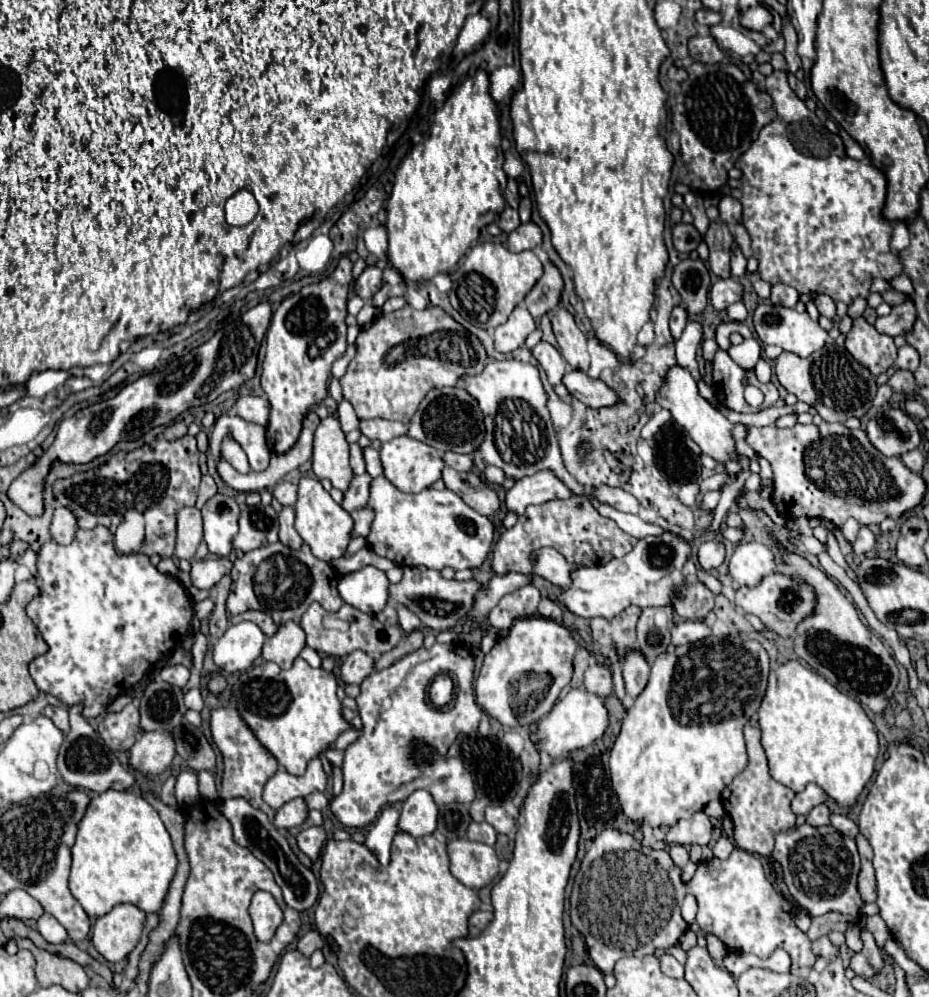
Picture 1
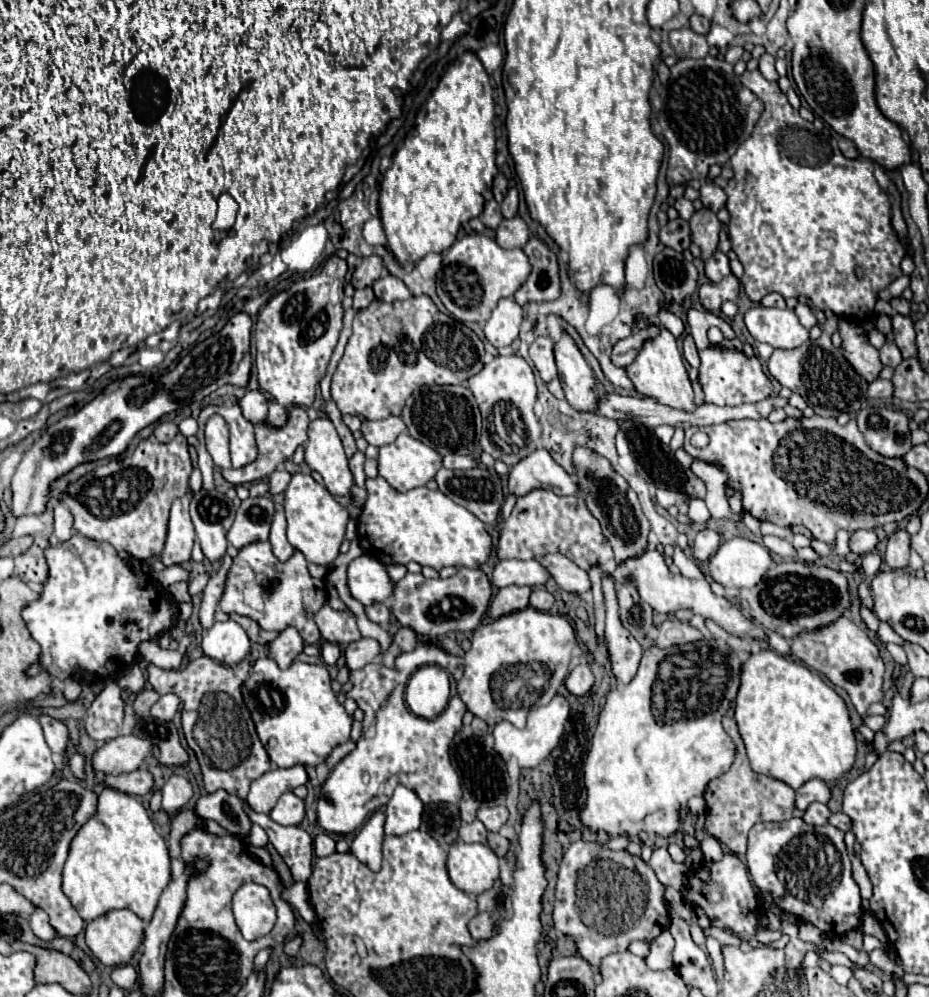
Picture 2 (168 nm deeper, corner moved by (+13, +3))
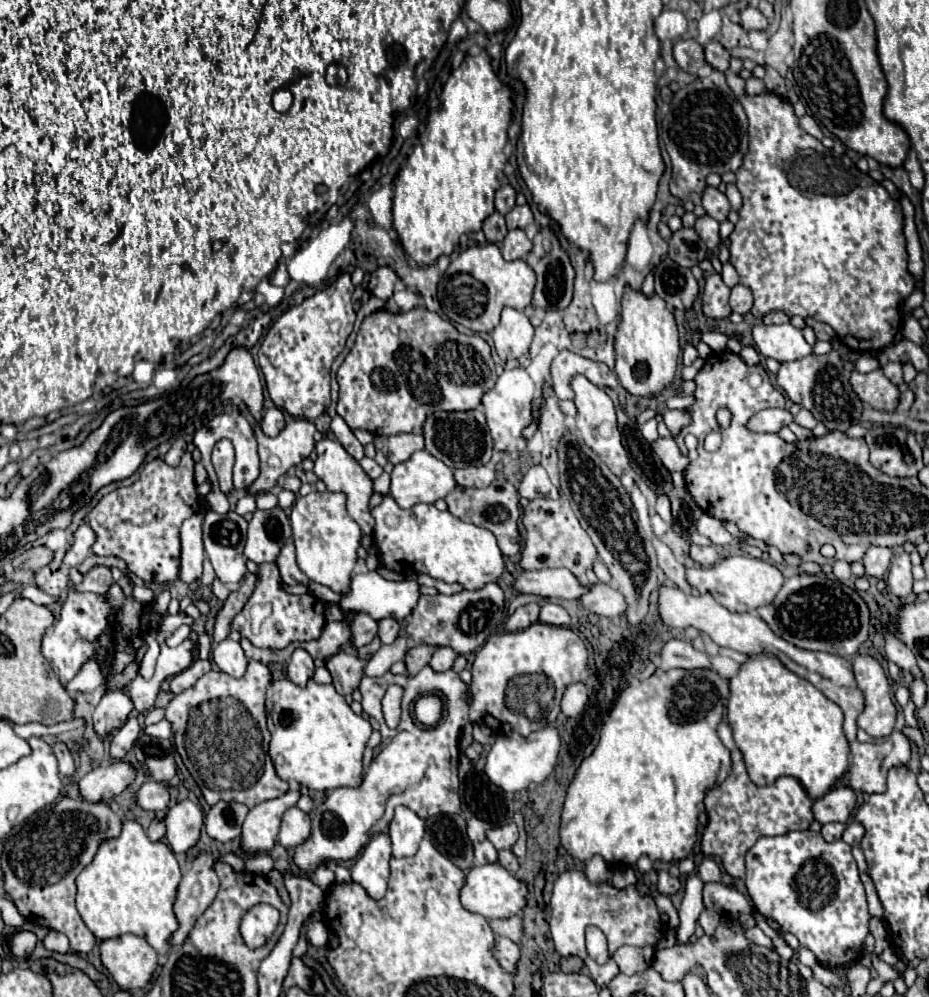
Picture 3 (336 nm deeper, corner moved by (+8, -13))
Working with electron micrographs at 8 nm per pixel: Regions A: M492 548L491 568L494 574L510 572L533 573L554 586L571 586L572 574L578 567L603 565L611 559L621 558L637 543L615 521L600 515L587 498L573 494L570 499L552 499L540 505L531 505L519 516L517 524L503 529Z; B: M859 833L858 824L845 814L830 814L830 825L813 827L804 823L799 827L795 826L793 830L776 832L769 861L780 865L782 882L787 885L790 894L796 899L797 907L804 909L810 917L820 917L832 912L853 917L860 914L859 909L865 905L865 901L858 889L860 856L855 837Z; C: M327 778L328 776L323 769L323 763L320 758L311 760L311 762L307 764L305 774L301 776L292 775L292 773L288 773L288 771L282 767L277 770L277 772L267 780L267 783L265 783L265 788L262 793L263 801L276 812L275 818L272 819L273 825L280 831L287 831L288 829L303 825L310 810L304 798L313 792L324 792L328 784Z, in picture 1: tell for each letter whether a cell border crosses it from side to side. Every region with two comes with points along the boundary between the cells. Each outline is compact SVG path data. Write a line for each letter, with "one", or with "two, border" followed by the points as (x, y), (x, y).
A: two, border (576, 567), (554, 547), (544, 546), (538, 548), (532, 554), (531, 569), (533, 572)
B: two, border (830, 825), (832, 824), (844, 834), (854, 838)
C: two, border (303, 798), (301, 796), (291, 798), (275, 811)

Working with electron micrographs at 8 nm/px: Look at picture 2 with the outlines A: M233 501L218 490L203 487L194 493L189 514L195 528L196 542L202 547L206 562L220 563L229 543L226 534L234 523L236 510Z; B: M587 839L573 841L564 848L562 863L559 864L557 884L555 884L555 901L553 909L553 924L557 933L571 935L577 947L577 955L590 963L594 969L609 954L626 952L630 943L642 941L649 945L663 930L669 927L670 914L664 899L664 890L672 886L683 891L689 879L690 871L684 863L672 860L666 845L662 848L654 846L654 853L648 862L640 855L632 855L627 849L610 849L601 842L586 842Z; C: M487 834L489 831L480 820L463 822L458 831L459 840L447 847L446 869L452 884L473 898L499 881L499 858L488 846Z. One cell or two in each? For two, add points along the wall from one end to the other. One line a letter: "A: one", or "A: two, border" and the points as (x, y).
A: one
B: two, border (649, 863), (657, 879), (665, 887)
C: two, border (459, 840), (473, 842), (486, 843)

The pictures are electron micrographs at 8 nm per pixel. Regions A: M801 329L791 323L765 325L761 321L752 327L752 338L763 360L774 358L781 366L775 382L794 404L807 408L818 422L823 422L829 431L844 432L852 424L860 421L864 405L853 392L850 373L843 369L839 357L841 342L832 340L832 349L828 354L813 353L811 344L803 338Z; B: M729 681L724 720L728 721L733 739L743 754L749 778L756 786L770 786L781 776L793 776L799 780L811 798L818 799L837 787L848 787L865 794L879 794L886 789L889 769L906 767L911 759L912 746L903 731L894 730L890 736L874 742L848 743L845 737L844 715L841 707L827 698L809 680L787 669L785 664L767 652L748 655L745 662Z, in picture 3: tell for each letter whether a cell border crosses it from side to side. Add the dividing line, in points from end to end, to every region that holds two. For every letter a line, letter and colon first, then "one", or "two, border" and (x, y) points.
A: two, border (812, 353), (799, 359), (792, 359), (781, 363)
B: two, border (850, 743), (849, 765), (845, 773), (831, 786), (832, 788)

